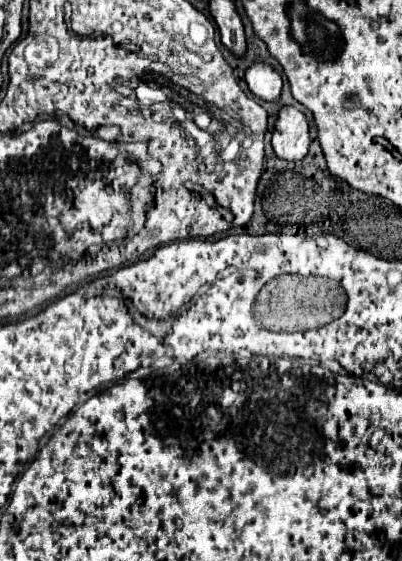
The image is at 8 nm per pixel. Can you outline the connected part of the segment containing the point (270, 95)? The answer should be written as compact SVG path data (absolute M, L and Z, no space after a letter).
M255 62L247 74L245 74L245 80L247 80L247 86L249 90L265 100L265 102L277 102L279 96L281 96L281 76L269 66L269 64L261 64L261 62Z

